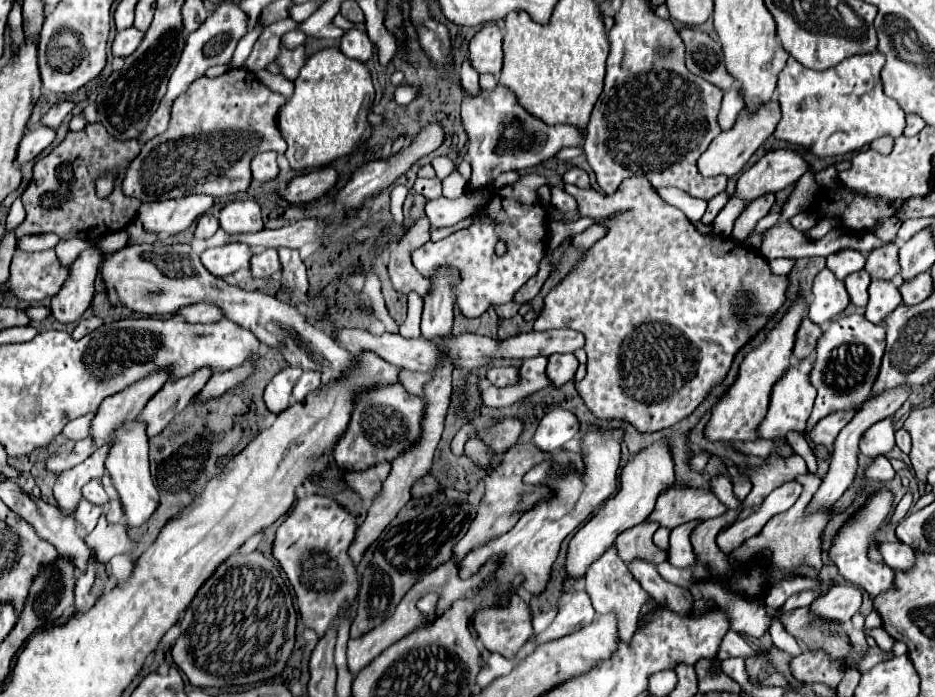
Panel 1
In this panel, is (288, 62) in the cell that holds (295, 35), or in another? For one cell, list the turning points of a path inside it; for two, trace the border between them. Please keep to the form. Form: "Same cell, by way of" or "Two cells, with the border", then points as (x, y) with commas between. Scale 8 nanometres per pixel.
Two cells, with the border (280, 45), (286, 47), (288, 51), (293, 51), (293, 49), (297, 49), (299, 45), (303, 45)

